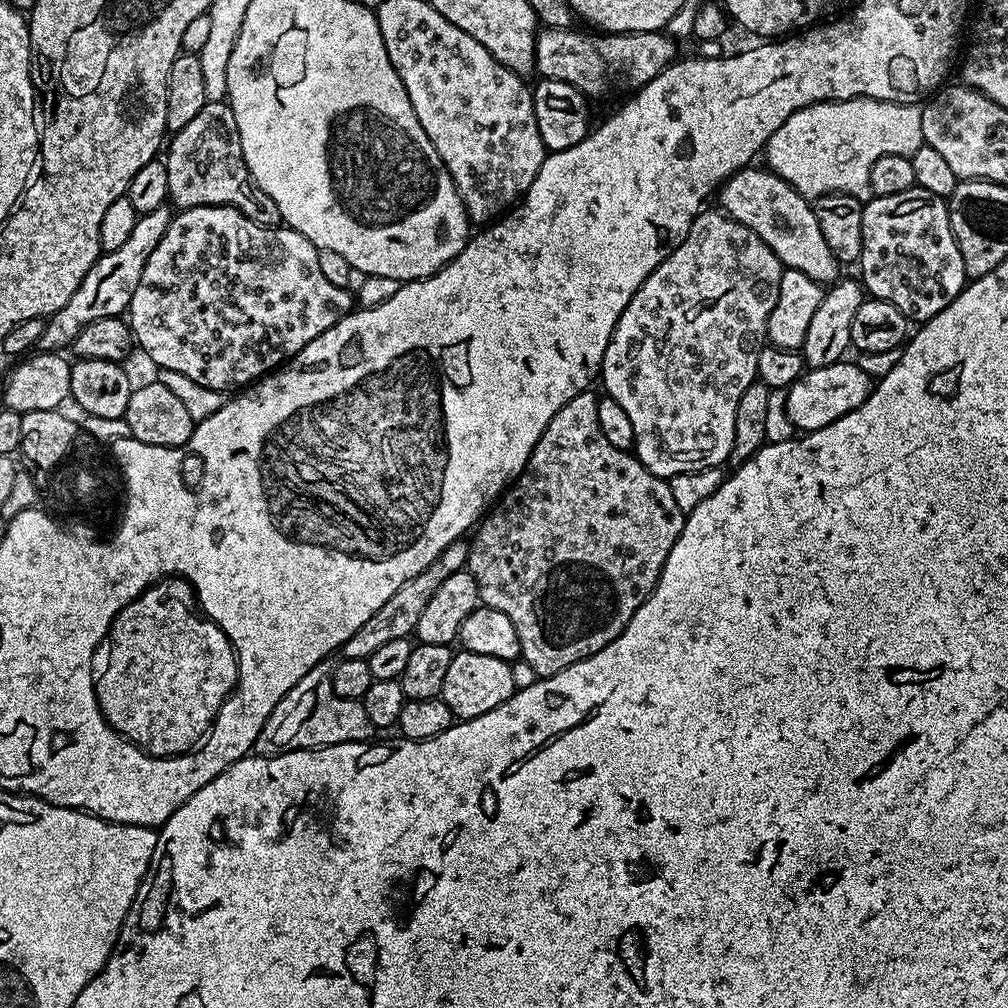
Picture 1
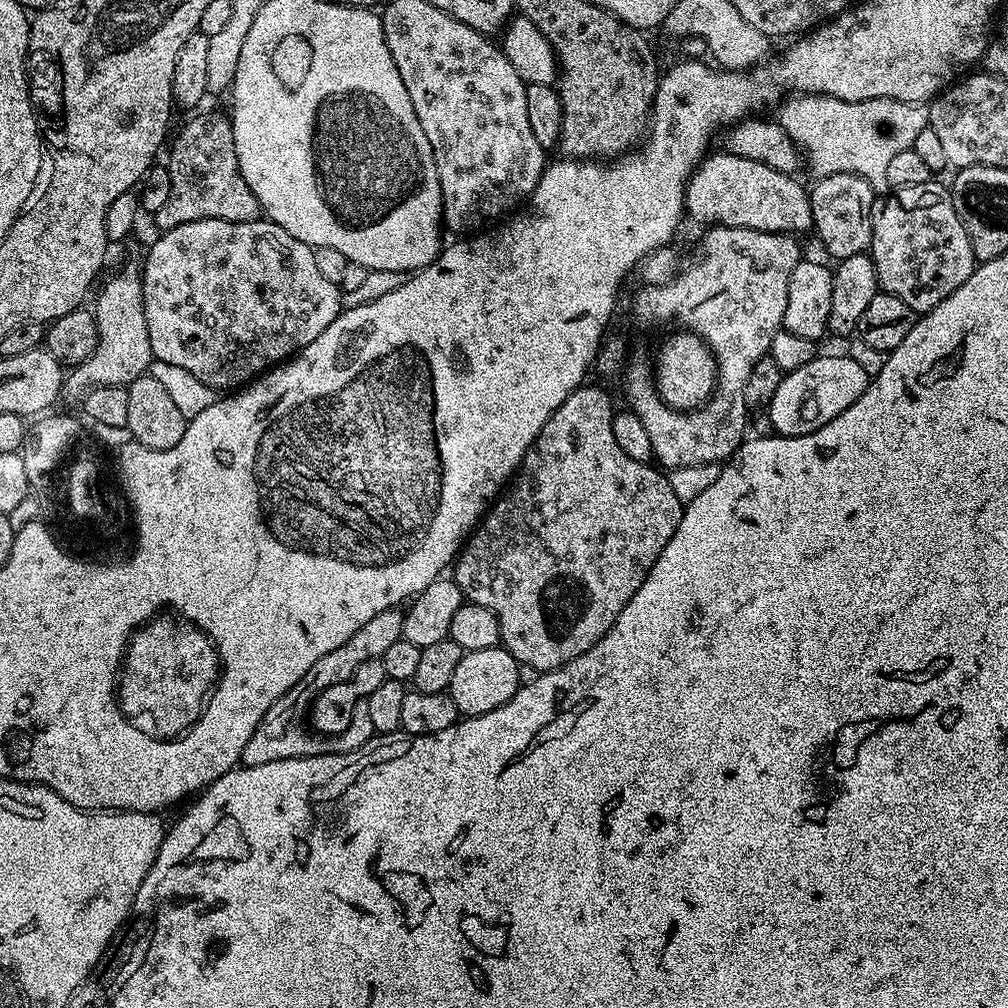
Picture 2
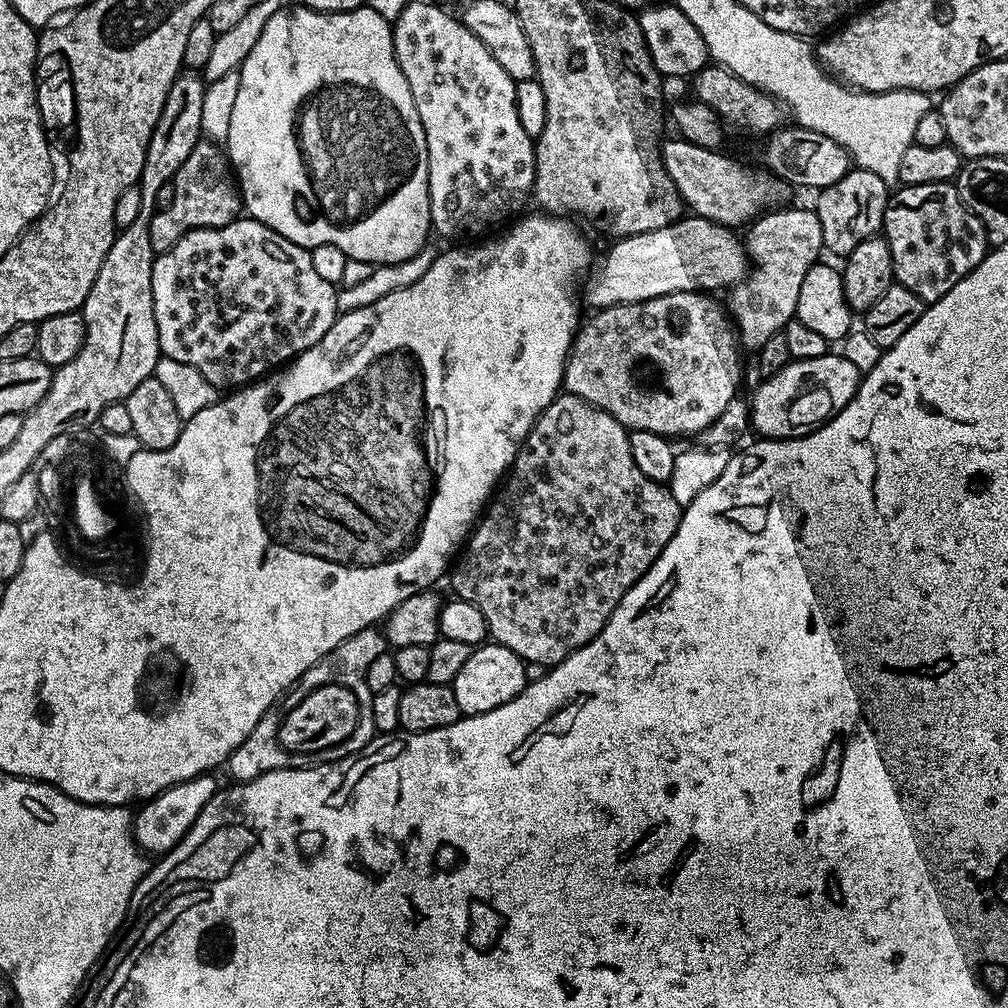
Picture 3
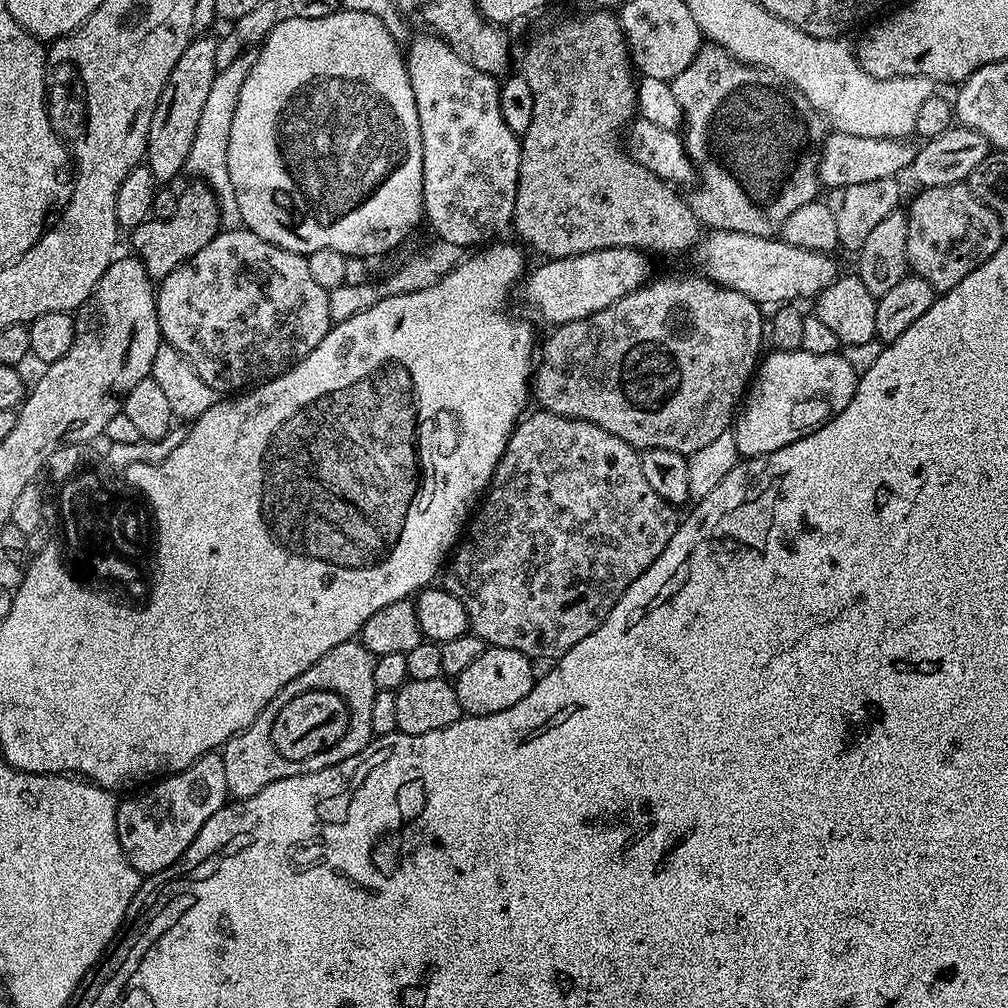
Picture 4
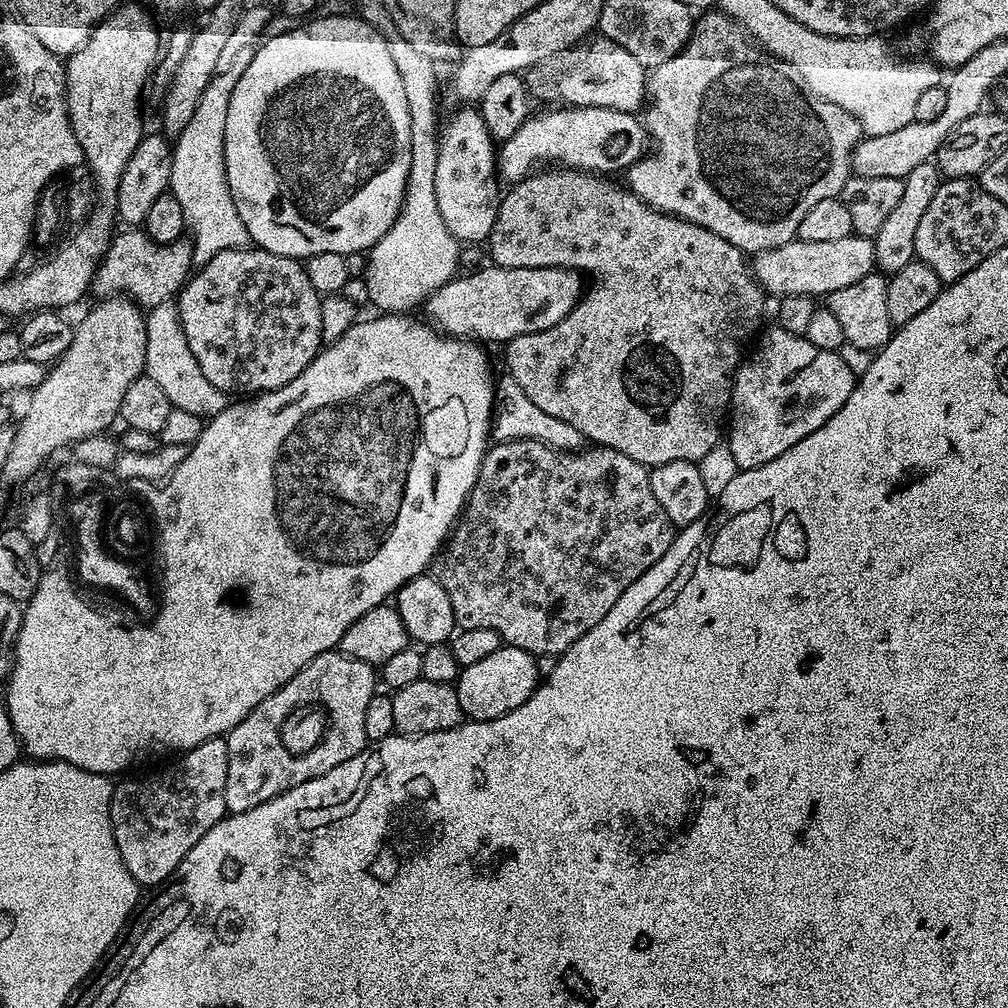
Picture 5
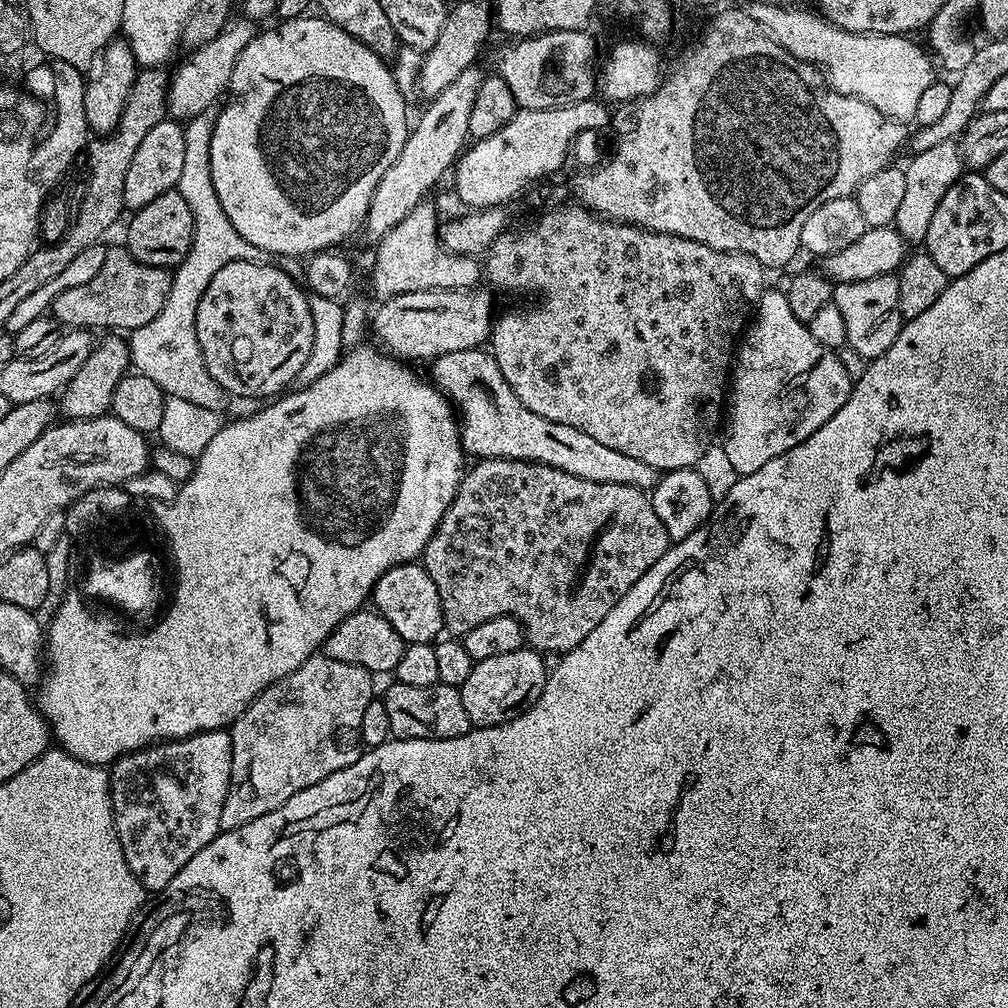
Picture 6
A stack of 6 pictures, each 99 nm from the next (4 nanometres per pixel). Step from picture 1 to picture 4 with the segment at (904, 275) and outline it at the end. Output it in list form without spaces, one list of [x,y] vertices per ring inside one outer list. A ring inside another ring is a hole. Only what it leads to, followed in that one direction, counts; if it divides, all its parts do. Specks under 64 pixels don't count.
[[[967,183],[938,186],[937,188],[920,188],[917,196],[913,198],[912,205],[906,208],[908,225],[906,226],[906,254],[908,255],[909,269],[915,275],[926,278],[930,286],[937,293],[948,292],[970,270],[974,270],[986,258],[990,258],[998,250],[998,246],[1005,243],[1006,234],[998,222],[998,214],[990,210],[975,194],[968,189]]]

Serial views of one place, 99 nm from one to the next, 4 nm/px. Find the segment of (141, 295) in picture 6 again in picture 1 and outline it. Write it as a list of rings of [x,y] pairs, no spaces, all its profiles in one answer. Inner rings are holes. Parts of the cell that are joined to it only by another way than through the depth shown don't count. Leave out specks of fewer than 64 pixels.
[[[226,102],[204,104],[198,115],[167,141],[166,152],[167,148],[168,200],[177,209],[230,206],[259,224],[276,226],[281,223],[274,198],[252,181],[242,154],[242,138],[238,138],[238,122],[234,122],[234,110]]]

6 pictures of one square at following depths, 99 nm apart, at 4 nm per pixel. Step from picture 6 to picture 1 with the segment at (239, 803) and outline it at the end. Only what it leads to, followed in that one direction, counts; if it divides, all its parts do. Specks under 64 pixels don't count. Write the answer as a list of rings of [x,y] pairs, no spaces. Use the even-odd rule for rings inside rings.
[[[458,539],[450,546],[446,546],[446,550],[442,550],[442,554],[434,558],[434,562],[430,562],[430,566],[422,570],[422,574],[410,578],[406,586],[399,588],[367,622],[362,622],[362,626],[358,626],[358,630],[345,642],[343,651],[348,654],[367,654],[378,650],[378,646],[390,642],[390,638],[411,637],[418,626],[418,618],[422,618],[422,610],[426,610],[430,598],[434,598],[438,586],[442,586],[442,582],[446,582],[450,574],[465,571],[467,563],[468,544],[463,539]],[[327,663],[314,666],[266,718],[262,734],[254,742],[252,752],[258,756],[277,756],[283,752],[299,752],[301,748],[325,748],[342,742],[368,742],[374,729],[366,715],[363,700],[339,700],[332,689],[332,668]]]

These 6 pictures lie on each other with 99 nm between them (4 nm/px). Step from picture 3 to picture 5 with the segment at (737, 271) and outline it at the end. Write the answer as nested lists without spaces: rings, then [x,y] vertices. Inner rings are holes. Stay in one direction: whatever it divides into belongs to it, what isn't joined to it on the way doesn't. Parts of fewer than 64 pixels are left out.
[[[855,234],[831,242],[797,238],[780,248],[759,253],[750,264],[750,271],[761,288],[765,293],[772,295],[773,292],[776,298],[790,294],[827,298],[834,290],[842,290],[858,282],[858,278],[866,278],[875,268],[876,255],[872,240]],[[487,267],[480,268],[469,276],[457,275],[441,288],[435,289],[422,304],[427,323],[445,336],[473,342],[489,340],[492,344],[503,345],[522,334],[534,334],[538,330],[550,330],[550,326],[558,326],[558,322],[562,322],[562,318],[566,318],[566,314],[574,310],[586,288],[586,284],[580,281],[583,280],[581,273],[575,272],[573,268]]]

